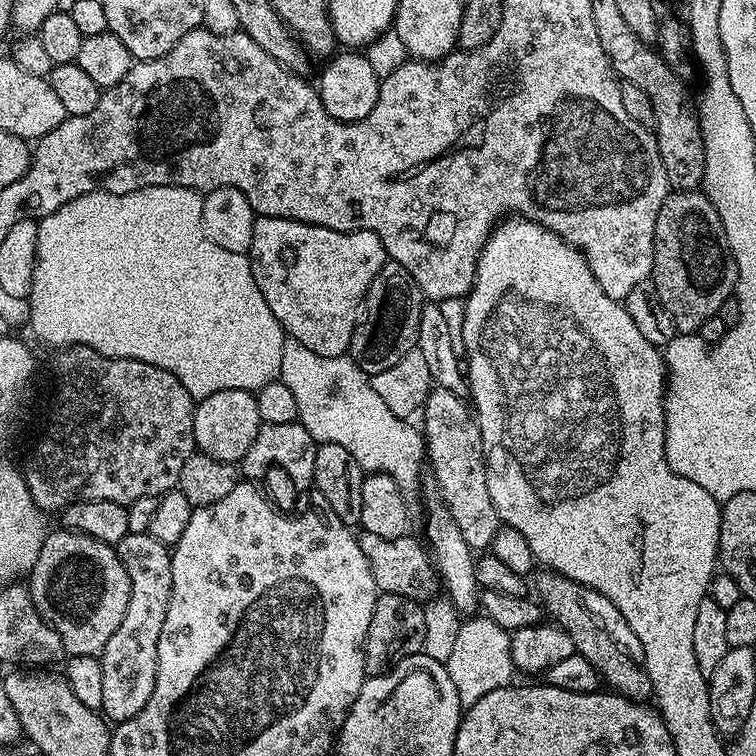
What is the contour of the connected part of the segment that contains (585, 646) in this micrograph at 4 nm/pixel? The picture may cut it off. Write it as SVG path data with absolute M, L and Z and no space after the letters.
M551 570L541 573L536 580L536 588L540 591L539 603L545 613L559 627L564 628L566 634L570 634L570 638L574 638L577 653L585 656L596 667L603 683L609 684L612 687L609 689L615 695L637 702L647 701L652 696L652 683L648 681L648 674L644 671L642 642L638 642L634 630L630 630L618 606L614 606L610 598L562 574Z

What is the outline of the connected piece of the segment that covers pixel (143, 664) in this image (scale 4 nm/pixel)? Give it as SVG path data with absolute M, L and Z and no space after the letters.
M148 532L126 534L115 544L116 553L130 578L130 602L126 614L98 659L102 666L102 706L99 711L109 721L129 720L150 702L158 670L158 638L170 606L172 589L172 554L169 545L158 542Z

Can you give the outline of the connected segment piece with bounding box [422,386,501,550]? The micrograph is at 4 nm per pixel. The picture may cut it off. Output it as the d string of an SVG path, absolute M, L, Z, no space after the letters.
M433 387L432 391L428 393L428 397L424 399L424 407L422 409L422 417L424 416L424 428L422 424L422 435L424 437L424 450L426 453L426 464L432 467L432 476L434 487L440 493L440 497L444 499L444 504L450 510L450 514L454 514L454 522L458 522L458 530L462 530L462 538L466 542L466 546L470 546L474 550L488 550L491 549L494 542L495 532L501 527L500 516L494 510L494 502L490 502L490 490L486 486L486 462L484 461L484 443L482 442L482 434L480 428L476 425L476 417L473 409L470 407L467 399L460 398L456 394L450 393L446 389L440 387Z

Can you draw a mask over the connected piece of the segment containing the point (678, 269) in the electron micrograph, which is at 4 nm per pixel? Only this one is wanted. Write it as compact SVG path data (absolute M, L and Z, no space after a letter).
M672 190L662 202L662 210L658 210L658 222L654 226L654 266L650 279L658 290L658 298L662 298L662 306L666 306L666 314L670 314L680 334L699 333L702 322L717 315L722 302L733 299L738 288L736 259L732 257L722 218L718 218L718 210L714 210L710 198L703 191Z

